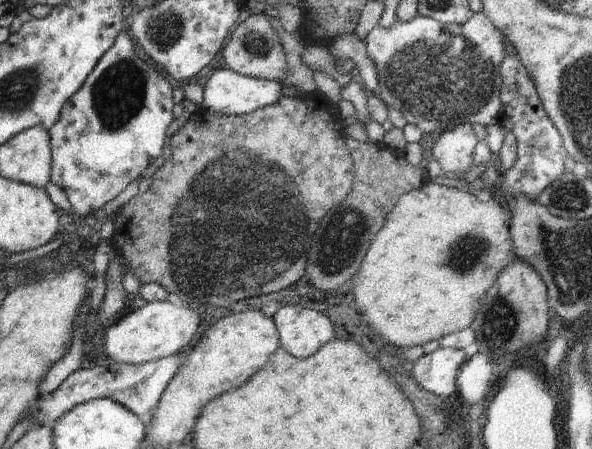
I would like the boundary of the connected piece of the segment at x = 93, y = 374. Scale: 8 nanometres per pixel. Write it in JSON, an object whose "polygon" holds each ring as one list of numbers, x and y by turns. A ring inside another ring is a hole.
{"polygon":[[176,353,137,365,118,362,102,365,96,361,86,364,85,367,70,374,54,392,34,399,20,414,19,422,30,420,33,423,32,428,52,426,75,406,80,405,83,400,92,399,112,399,124,405,140,419,151,417,168,383,186,360,183,355]]}

